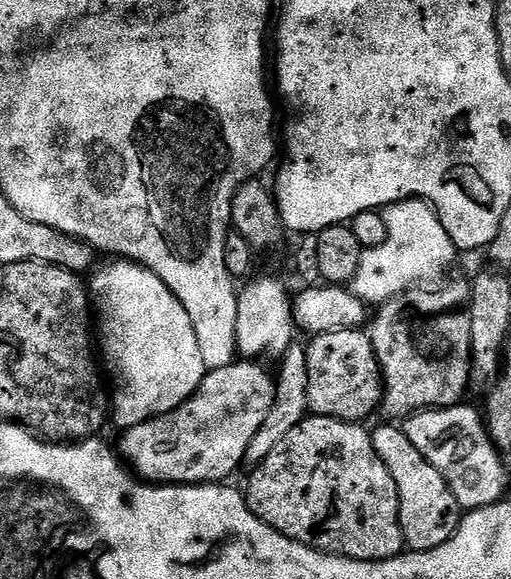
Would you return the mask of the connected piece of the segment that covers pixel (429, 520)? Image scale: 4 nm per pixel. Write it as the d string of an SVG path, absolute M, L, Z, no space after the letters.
M397 424L385 425L389 426L372 431L373 443L379 460L387 464L387 472L391 472L391 480L395 480L395 488L399 488L399 524L405 545L410 551L419 552L439 548L456 534L463 517L461 505L455 500L455 492L447 488L447 480L443 480L437 469L423 457L423 452L407 440L404 429Z

